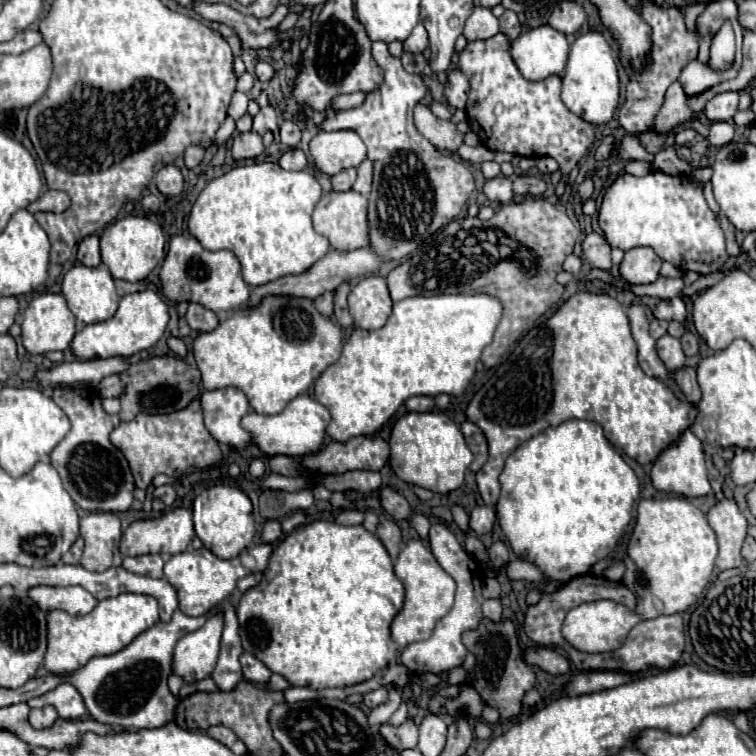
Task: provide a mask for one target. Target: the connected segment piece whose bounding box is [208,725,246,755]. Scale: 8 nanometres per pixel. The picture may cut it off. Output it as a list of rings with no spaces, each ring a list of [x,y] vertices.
[[[224,725],[210,727],[210,729],[208,729],[208,735],[210,735],[212,739],[220,741],[222,745],[226,745],[226,747],[228,747],[232,753],[236,753],[236,755],[244,755],[244,753],[246,753],[244,743],[234,735],[232,729],[228,729],[228,727],[224,727]]]

